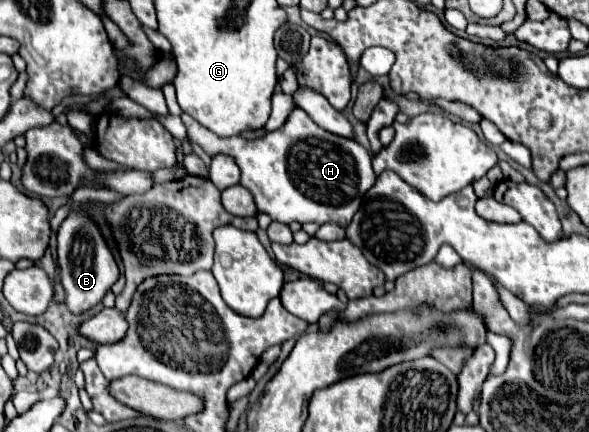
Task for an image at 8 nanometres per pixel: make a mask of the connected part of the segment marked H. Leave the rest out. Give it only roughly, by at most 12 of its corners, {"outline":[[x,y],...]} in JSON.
{"outline":[[302,108],[262,138],[188,140],[234,158],[258,212],[348,226],[370,152]]}

